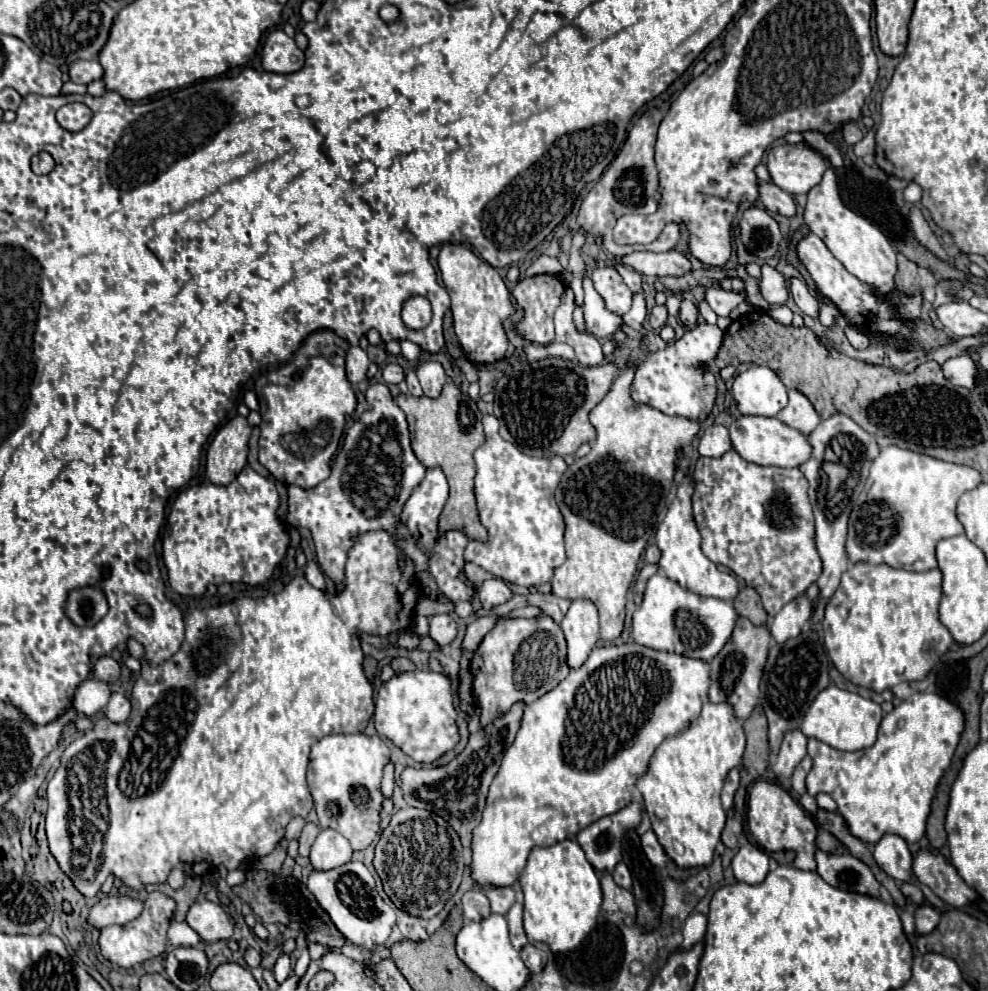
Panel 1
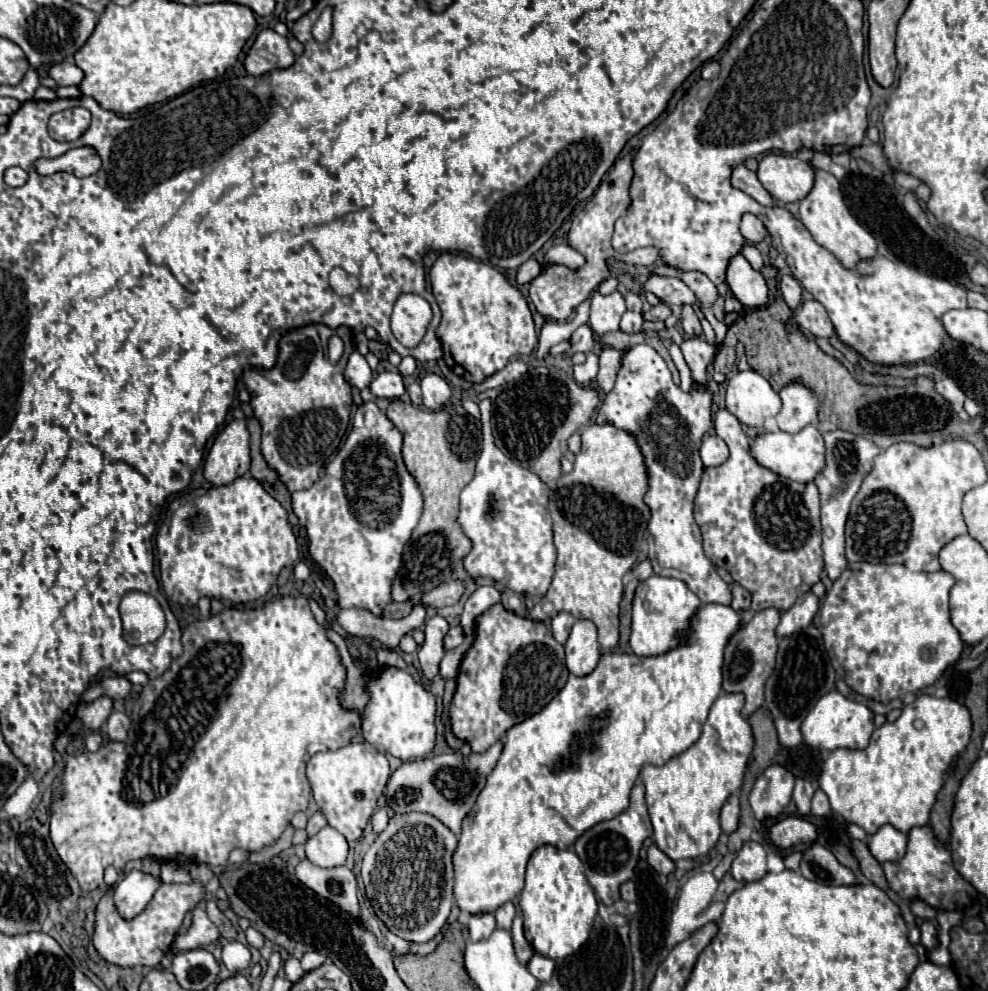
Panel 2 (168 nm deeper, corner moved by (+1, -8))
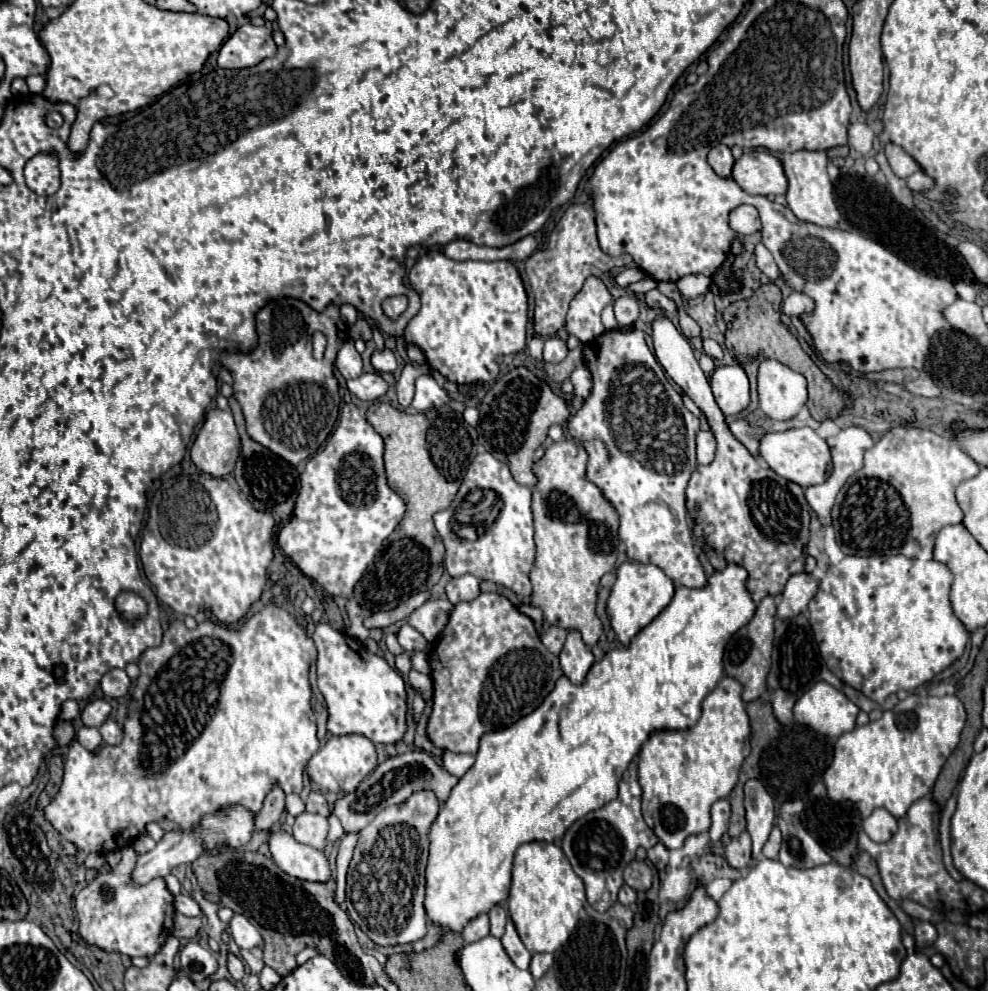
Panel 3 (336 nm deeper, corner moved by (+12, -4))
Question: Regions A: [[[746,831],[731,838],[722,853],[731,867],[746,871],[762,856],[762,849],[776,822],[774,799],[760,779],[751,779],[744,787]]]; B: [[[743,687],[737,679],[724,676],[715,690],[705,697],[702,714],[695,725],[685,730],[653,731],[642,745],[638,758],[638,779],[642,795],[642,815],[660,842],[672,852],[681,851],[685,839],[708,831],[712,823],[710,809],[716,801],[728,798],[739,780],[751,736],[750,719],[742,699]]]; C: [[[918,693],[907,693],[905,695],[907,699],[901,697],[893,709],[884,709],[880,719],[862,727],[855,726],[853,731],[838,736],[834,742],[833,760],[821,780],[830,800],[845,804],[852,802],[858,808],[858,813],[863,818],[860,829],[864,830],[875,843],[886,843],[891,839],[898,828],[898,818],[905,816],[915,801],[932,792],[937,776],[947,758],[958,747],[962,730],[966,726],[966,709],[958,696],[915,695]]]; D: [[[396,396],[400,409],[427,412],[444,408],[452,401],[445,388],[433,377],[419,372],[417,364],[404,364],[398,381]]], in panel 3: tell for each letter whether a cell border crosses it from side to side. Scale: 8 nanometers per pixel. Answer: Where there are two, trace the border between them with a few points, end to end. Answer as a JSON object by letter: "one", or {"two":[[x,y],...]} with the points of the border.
{"A":{"two":[[747,830],[751,841],[751,858],[754,861]]},"B":"one","C":{"two":[[897,818],[886,808],[878,807],[863,819]]},"D":{"two":[[421,375],[414,382],[413,396],[410,402],[411,408]]}}

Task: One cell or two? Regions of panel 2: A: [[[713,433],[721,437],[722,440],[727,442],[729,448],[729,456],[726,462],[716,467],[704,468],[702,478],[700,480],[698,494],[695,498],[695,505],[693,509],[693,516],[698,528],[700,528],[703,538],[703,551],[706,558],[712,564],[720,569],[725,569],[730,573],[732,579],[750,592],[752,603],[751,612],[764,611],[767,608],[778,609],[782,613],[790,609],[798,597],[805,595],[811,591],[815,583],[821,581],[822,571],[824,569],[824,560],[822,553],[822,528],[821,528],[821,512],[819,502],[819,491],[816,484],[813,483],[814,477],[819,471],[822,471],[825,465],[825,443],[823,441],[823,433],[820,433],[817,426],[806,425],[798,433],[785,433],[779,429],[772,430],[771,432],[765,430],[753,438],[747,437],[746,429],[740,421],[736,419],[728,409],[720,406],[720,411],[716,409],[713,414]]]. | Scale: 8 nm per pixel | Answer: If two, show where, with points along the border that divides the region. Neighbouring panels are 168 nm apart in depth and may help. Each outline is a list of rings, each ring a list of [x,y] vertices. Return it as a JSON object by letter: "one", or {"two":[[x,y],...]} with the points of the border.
{"A":{"two":[[751,438],[748,449],[751,456],[760,465],[786,479],[812,482]]}}

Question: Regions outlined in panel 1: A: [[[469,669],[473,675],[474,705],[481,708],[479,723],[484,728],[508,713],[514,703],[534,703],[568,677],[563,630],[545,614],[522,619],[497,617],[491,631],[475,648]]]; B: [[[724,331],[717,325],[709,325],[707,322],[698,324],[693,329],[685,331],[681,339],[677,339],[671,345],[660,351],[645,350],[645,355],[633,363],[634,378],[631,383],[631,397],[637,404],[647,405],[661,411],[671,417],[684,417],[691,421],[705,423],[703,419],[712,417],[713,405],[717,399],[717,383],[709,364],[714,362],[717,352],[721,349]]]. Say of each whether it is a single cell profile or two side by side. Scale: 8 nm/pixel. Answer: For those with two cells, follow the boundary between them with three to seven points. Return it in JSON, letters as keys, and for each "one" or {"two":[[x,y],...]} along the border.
{"A":"one","B":"one"}

